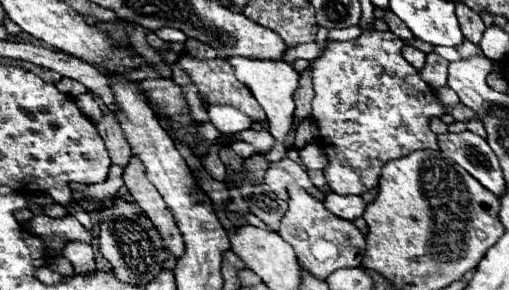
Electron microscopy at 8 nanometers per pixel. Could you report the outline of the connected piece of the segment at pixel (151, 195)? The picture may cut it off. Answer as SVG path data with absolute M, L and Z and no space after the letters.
M132 156L130 162L128 162L128 166L126 166L124 184L128 186L132 198L138 202L138 206L142 206L142 210L148 214L148 218L160 230L160 234L162 234L162 238L166 242L166 248L176 258L182 256L184 254L182 232L178 230L176 220L172 218L172 212L170 212L170 208L166 208L166 202L162 200L162 196L158 194L158 190L146 178L142 162L136 160L136 156Z

